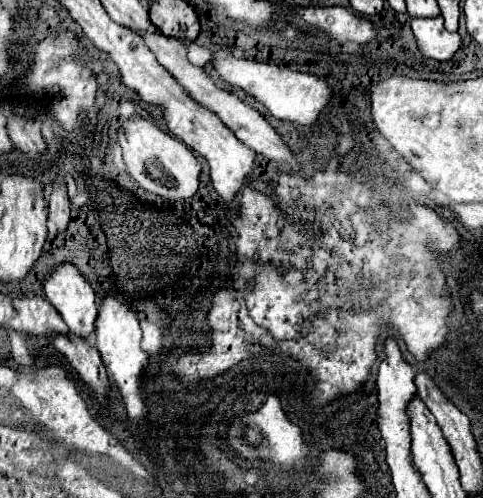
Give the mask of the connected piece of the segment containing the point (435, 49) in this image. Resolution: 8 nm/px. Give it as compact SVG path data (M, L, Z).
M413 17L411 19L411 31L415 35L417 49L435 61L447 61L455 55L459 49L459 35L449 33L443 27L443 17L431 17L431 19L421 19Z

